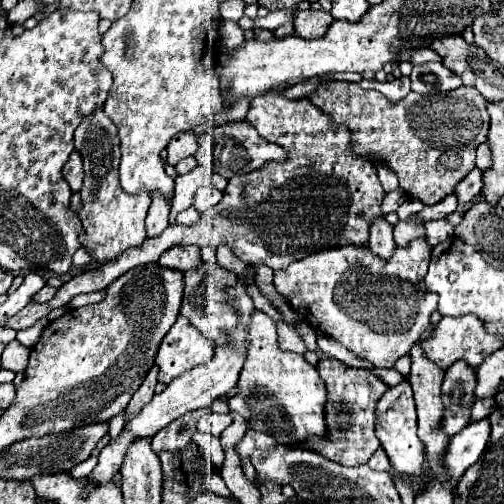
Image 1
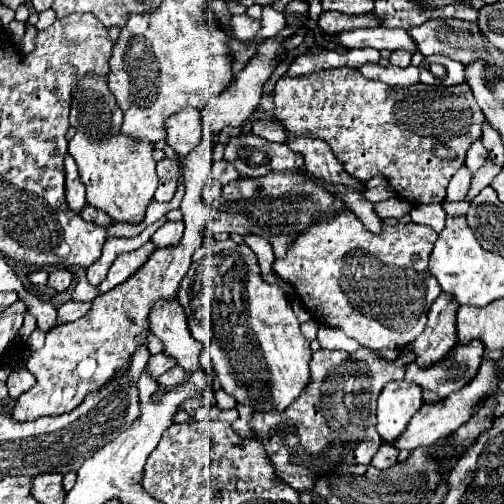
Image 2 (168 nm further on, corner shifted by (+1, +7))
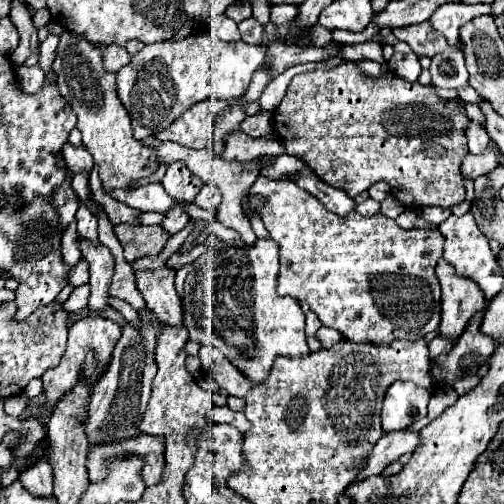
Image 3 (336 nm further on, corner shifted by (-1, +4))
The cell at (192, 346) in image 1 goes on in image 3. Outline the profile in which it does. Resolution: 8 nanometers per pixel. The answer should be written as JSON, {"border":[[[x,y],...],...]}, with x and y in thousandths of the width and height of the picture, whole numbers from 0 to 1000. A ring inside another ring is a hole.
{"border":[[[321,528],[313,536],[274,536],[270,544],[270,571],[278,575],[286,599],[302,619],[313,627],[317,639],[333,647],[361,643],[361,599],[345,575],[349,544]]]}

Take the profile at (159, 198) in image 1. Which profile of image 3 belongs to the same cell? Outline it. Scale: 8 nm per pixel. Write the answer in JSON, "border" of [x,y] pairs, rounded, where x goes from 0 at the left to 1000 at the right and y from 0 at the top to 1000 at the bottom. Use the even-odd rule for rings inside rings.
{"border":[[[341,321],[321,353],[321,369],[341,393],[381,401],[397,373],[405,369],[405,361],[381,341],[373,341],[365,321]]]}

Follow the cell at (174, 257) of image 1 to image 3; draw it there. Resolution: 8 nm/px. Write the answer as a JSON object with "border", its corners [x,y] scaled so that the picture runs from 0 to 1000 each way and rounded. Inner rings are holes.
{"border":[[[349,401],[349,405],[325,425],[321,448],[325,448],[325,456],[329,456],[333,464],[349,464],[353,456],[361,456],[361,452],[373,444],[377,429],[373,429],[373,421],[365,417],[365,405],[369,405],[369,401]]]}

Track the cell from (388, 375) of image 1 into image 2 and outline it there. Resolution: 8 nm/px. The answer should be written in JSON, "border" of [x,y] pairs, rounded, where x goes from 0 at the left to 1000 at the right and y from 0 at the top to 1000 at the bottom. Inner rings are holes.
{"border":[[[933,677],[925,685],[905,685],[869,724],[849,732],[829,728],[825,720],[806,724],[806,756],[821,756],[837,772],[861,776],[873,788],[917,772],[937,756],[948,736],[960,688],[952,677]]]}

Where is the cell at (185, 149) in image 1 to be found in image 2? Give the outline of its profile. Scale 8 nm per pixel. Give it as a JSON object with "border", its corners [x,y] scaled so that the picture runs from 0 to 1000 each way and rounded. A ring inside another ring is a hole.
{"border":[[[361,216],[337,240],[329,240],[329,284],[357,308],[369,312],[401,280],[401,228],[393,216]]]}

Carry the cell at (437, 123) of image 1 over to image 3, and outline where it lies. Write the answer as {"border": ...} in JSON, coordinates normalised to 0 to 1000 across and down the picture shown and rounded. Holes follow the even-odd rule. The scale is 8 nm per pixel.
{"border":[[[679,123],[659,139],[619,139],[583,151],[571,183],[544,222],[544,262],[563,278],[567,306],[595,313],[639,361],[667,377],[683,377],[694,393],[730,377],[742,361],[762,357],[778,373],[778,389],[806,413],[837,409],[897,413],[925,393],[913,349],[913,325],[929,306],[921,254],[929,246],[921,202],[889,202],[865,190],[853,171],[802,163],[782,143],[758,151],[722,147],[702,123]]]}

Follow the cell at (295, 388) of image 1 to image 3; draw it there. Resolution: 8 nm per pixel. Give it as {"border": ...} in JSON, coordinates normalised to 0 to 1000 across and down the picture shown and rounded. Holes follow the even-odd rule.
{"border":[[[512,472],[500,488],[476,480],[460,492],[437,496],[429,524],[413,516],[413,504],[401,504],[393,516],[385,516],[381,536],[365,560],[365,647],[377,659],[377,675],[397,683],[425,683],[437,690],[452,714],[508,762],[536,742],[548,706],[603,710],[615,698],[603,663],[603,619],[575,587],[556,591],[548,583],[548,552],[552,484],[536,472]]]}

